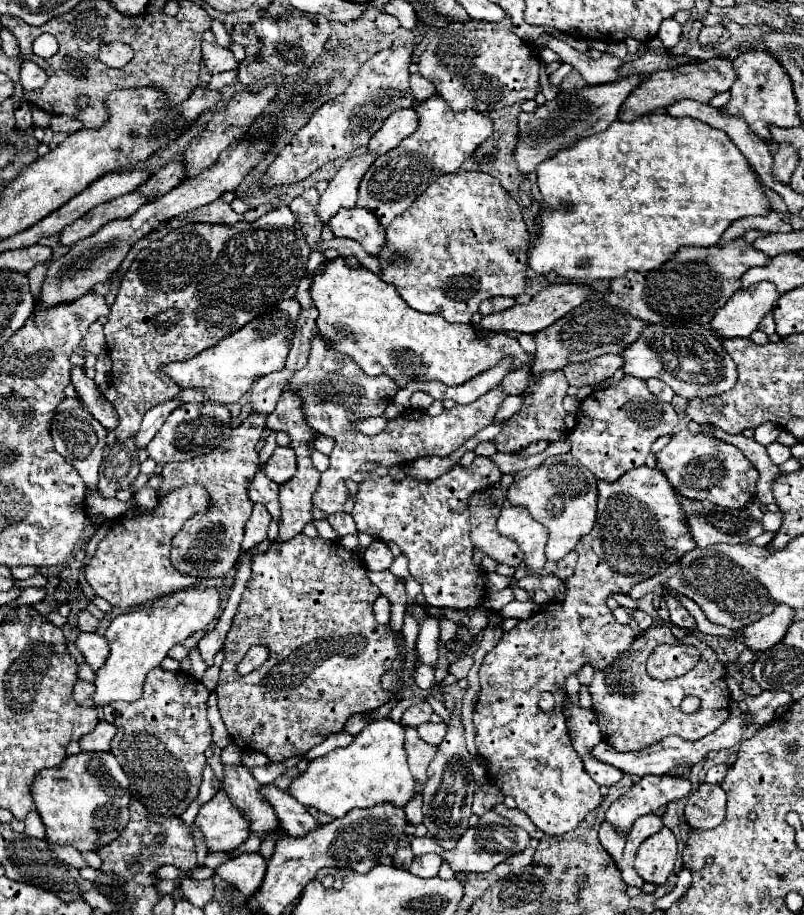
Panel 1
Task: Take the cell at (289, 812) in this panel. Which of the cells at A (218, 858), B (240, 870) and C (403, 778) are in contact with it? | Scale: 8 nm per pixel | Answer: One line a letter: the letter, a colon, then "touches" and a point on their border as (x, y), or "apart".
A: apart
B: apart
C: touches (297, 800)

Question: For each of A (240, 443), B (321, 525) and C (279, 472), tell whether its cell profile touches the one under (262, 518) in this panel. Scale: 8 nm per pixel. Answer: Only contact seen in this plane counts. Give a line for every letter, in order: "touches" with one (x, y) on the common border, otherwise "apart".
A: touches (244, 527)
B: apart
C: apart

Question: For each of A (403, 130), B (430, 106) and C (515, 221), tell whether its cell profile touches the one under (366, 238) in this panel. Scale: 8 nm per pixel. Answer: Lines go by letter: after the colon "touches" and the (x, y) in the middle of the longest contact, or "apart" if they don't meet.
A: apart
B: touches (373, 213)
C: touches (385, 241)

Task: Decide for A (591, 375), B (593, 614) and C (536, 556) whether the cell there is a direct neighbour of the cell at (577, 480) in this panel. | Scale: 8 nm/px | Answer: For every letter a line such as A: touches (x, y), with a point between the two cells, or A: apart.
A: apart
B: touches (595, 515)
C: touches (534, 520)

